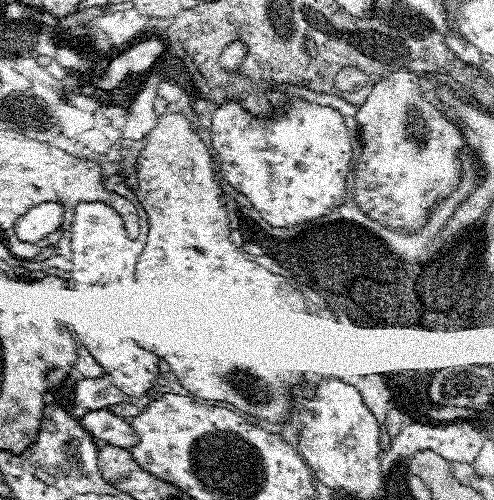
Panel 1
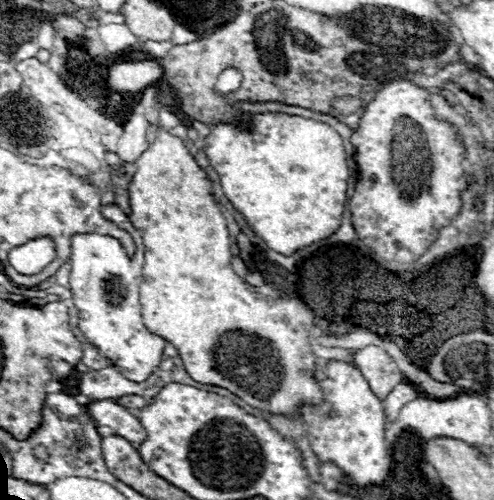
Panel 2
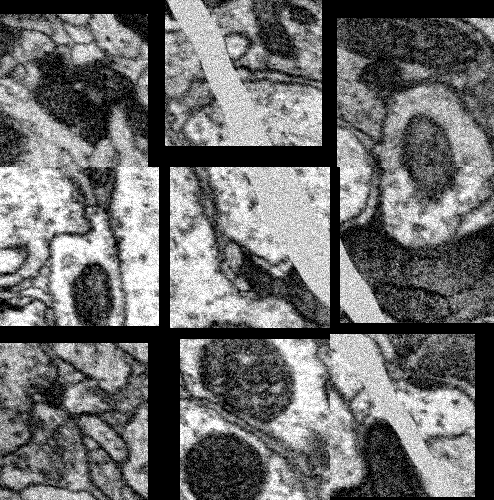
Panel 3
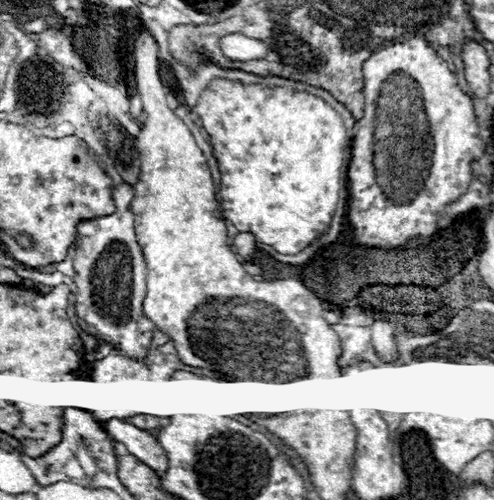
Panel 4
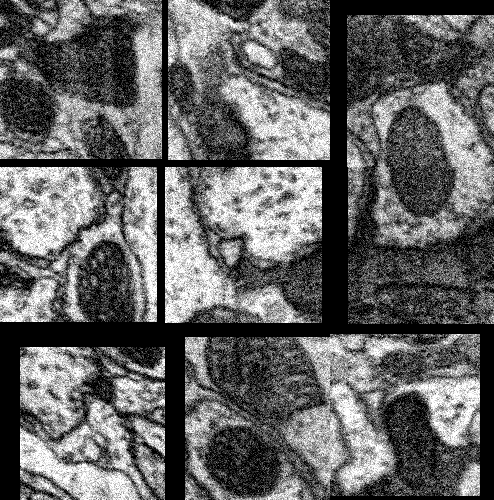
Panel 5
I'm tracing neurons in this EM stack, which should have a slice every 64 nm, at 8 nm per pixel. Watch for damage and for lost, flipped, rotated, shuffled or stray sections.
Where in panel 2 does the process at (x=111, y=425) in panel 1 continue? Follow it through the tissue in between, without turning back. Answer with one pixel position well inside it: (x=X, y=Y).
(x=108, y=413)

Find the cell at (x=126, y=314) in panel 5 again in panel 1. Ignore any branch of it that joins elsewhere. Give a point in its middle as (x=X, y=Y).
(x=103, y=261)

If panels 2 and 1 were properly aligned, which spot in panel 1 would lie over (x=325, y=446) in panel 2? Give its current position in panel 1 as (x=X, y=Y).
(x=327, y=468)

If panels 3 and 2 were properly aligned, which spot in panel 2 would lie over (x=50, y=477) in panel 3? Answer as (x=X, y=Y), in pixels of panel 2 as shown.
(x=70, y=466)

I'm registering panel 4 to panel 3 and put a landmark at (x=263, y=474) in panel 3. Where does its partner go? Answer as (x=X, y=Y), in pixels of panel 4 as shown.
(x=271, y=467)

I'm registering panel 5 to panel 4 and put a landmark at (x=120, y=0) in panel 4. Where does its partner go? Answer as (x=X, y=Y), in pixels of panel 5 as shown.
(x=115, y=13)

